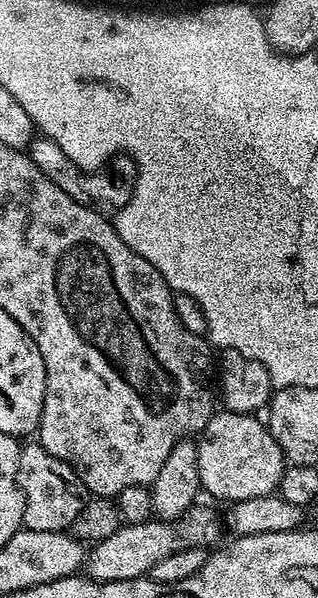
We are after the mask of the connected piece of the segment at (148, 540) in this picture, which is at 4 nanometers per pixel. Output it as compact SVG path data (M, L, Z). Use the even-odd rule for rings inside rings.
M201 504L191 506L181 518L123 524L112 532L112 536L101 539L94 551L89 551L88 574L96 582L127 582L149 575L152 564L164 560L172 550L206 548L217 538L218 514Z

